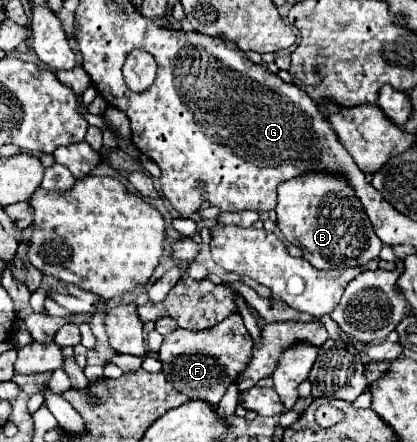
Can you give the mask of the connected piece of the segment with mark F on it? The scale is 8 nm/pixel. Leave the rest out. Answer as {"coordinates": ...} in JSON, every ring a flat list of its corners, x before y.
{"coordinates":[[233,314,209,330,189,332,177,328,175,332,167,334,159,350,159,360,163,364,163,374,167,374,167,380,175,386,175,390,187,394,191,400,217,404,229,384,235,382,235,374,247,366,247,354,251,354,251,346,253,340,243,326,241,314]]}

